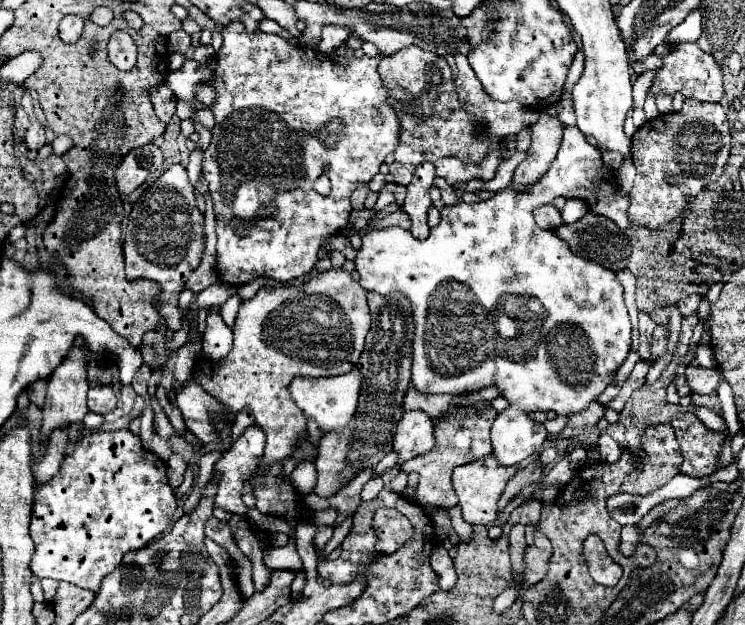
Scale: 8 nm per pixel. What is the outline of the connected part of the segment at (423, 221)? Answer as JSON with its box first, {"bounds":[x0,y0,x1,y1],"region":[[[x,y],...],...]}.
{"bounds":[403,182,431,240],"region":[[[411,182],[407,186],[407,198],[403,204],[403,210],[409,214],[413,226],[411,234],[419,240],[425,240],[429,236],[429,226],[427,226],[427,210],[431,208],[431,198],[427,188],[421,188],[417,182]]]}

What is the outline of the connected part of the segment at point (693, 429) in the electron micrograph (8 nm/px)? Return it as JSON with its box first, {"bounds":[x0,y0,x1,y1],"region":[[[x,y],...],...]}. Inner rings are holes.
{"bounds":[671,412,729,478],"region":[[[689,412],[671,416],[671,426],[683,454],[683,464],[679,468],[681,474],[691,478],[705,478],[721,468],[719,454],[721,446],[729,438],[729,430],[709,430],[695,414]]]}

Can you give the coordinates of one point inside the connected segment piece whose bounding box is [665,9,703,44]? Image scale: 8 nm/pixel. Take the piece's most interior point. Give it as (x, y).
(689, 30)

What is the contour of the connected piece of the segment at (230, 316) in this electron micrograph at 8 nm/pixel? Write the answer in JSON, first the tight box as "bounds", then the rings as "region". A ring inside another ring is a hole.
{"bounds":[221,300,239,328],"region":[[[227,300],[223,306],[221,306],[221,316],[223,316],[223,322],[229,326],[229,328],[233,328],[233,322],[235,322],[235,316],[237,316],[237,308],[239,308],[239,300]]]}

